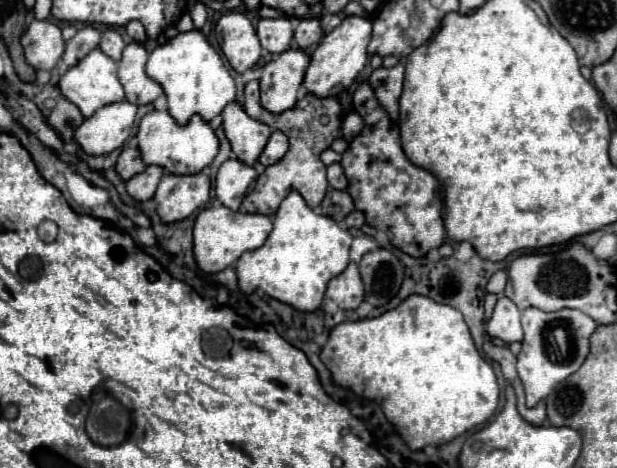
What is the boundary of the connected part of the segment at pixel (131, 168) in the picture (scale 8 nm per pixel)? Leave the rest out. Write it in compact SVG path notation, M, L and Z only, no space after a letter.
M126 147L126 149L120 153L118 161L116 161L116 173L118 173L124 181L128 181L130 177L142 173L144 169L146 169L146 165L142 163L142 157L140 157L138 149L134 149L134 147Z

